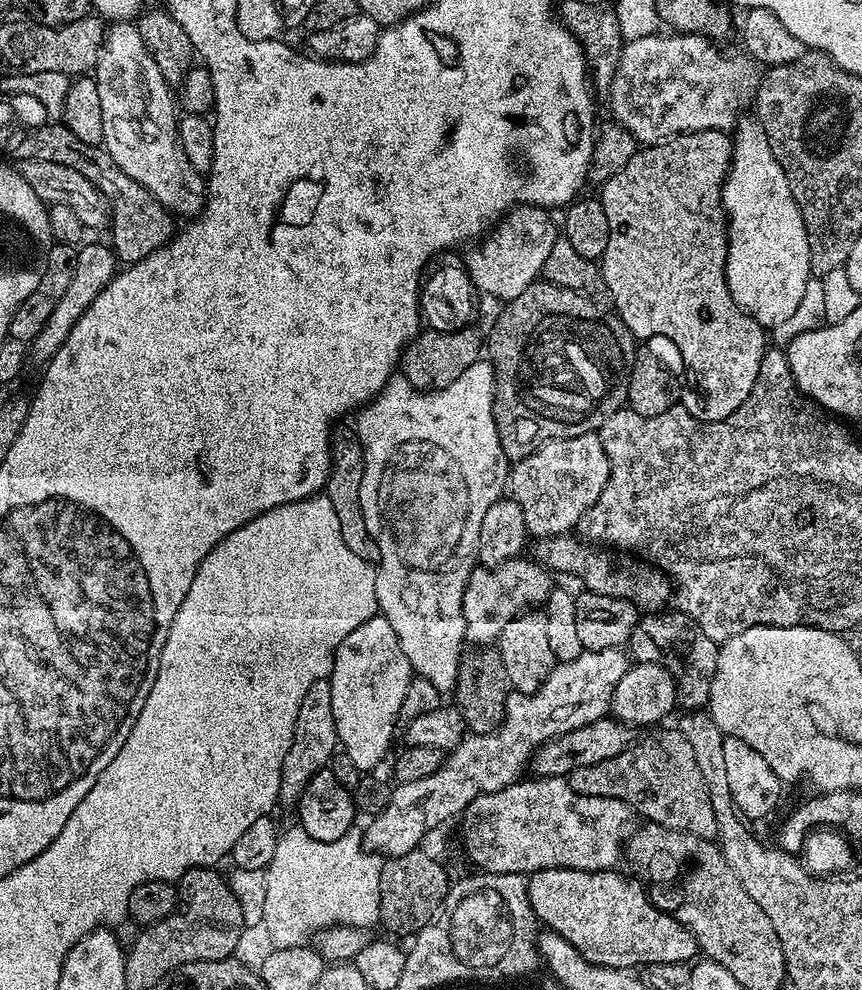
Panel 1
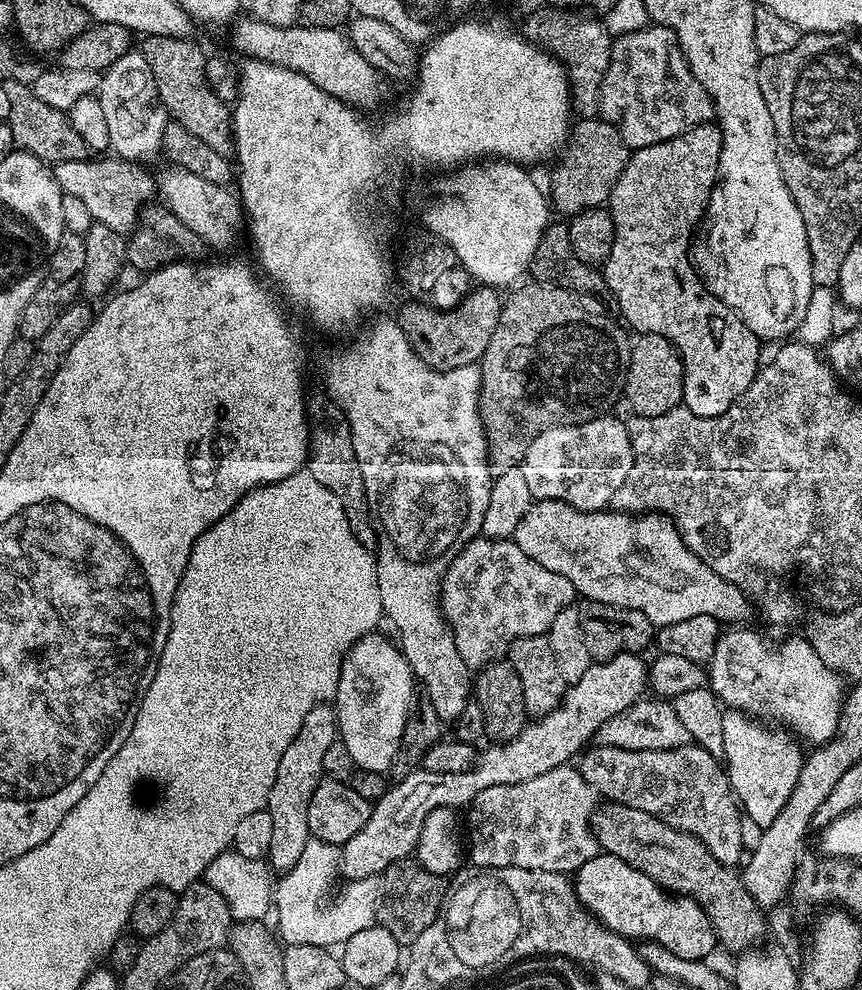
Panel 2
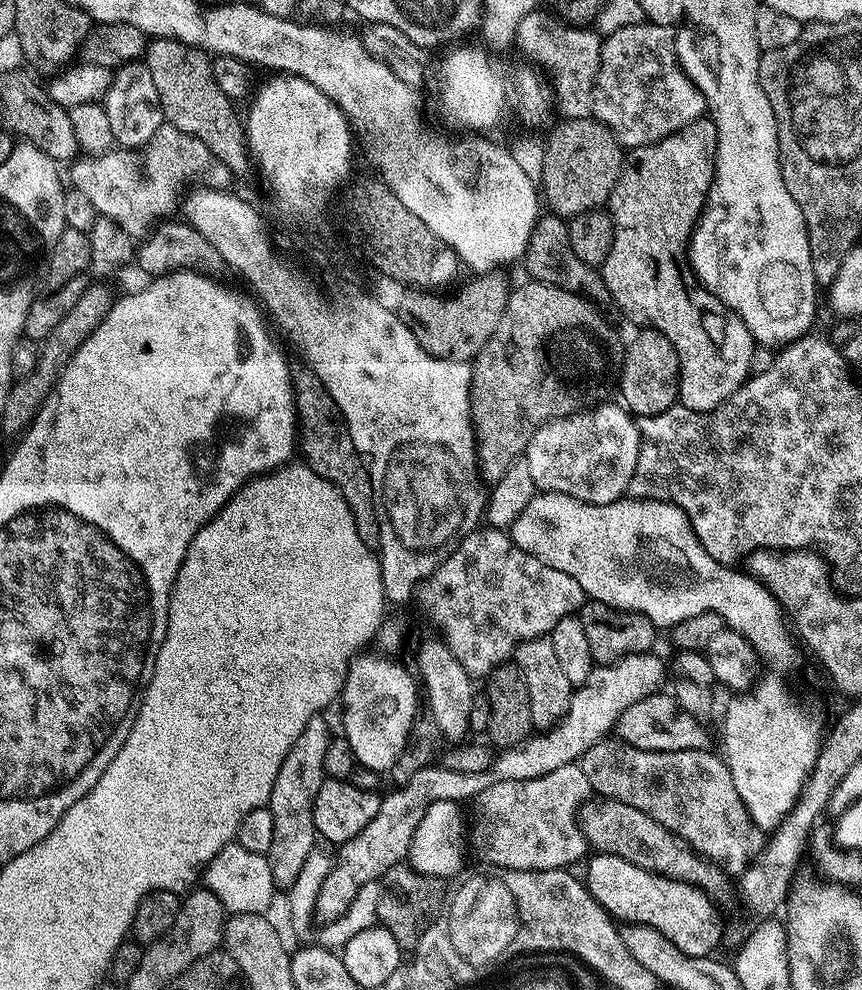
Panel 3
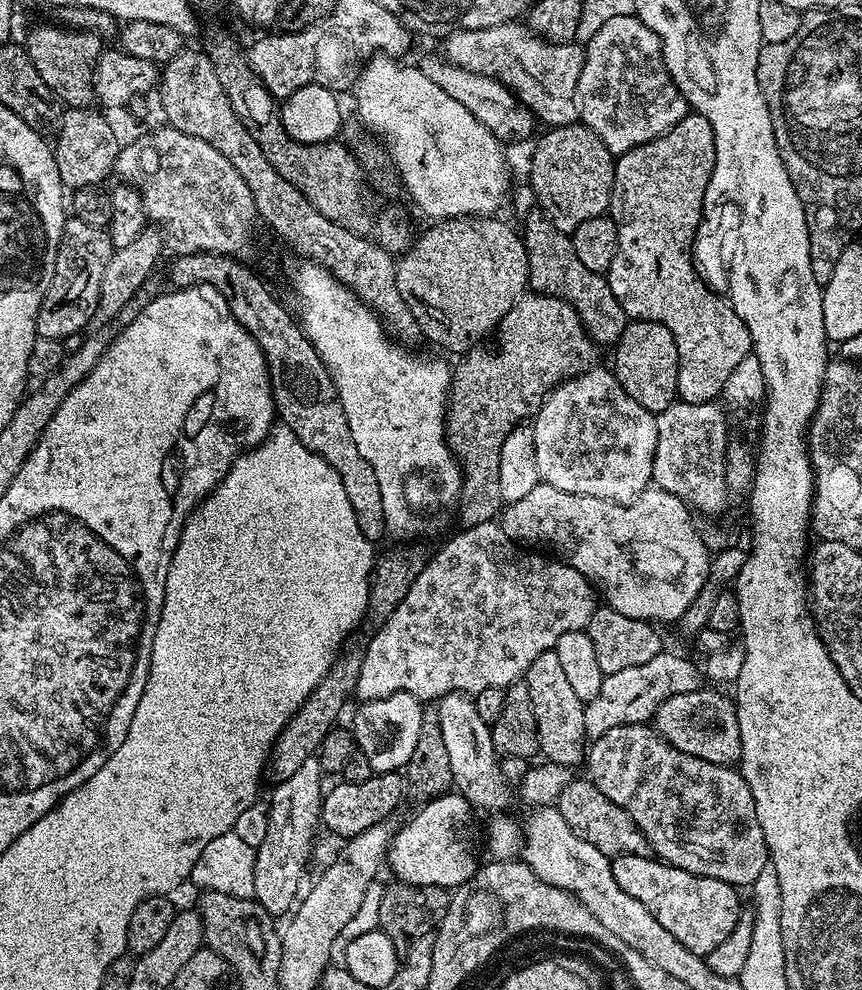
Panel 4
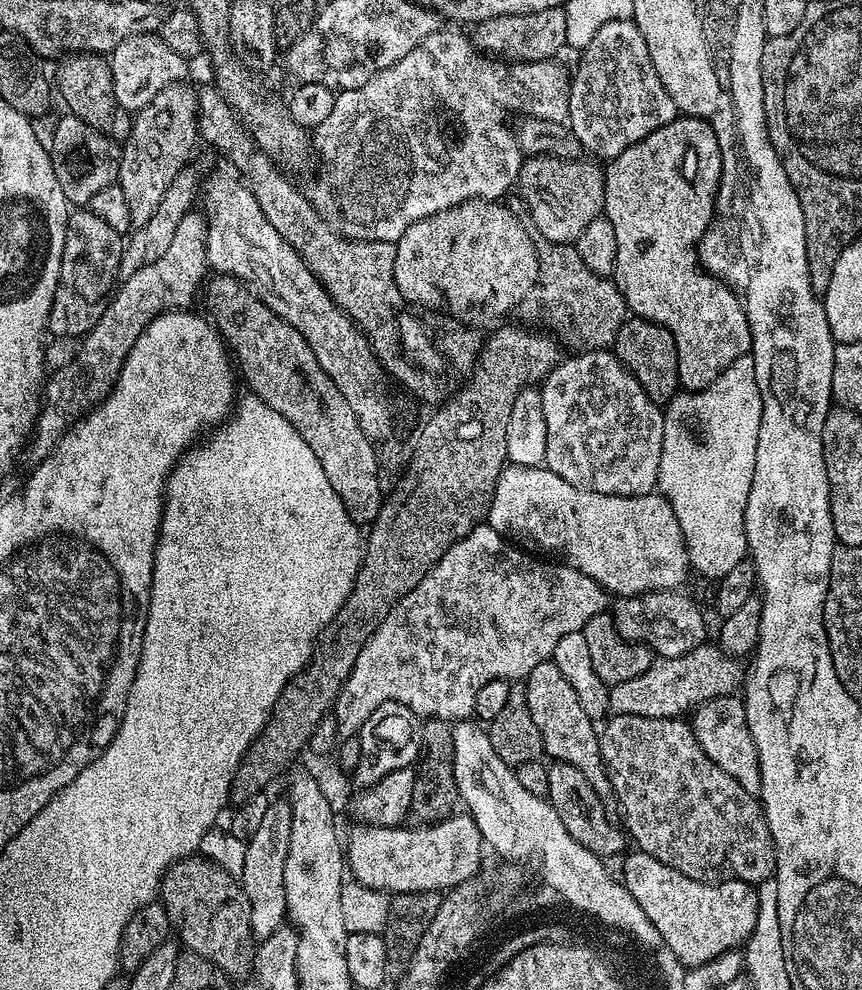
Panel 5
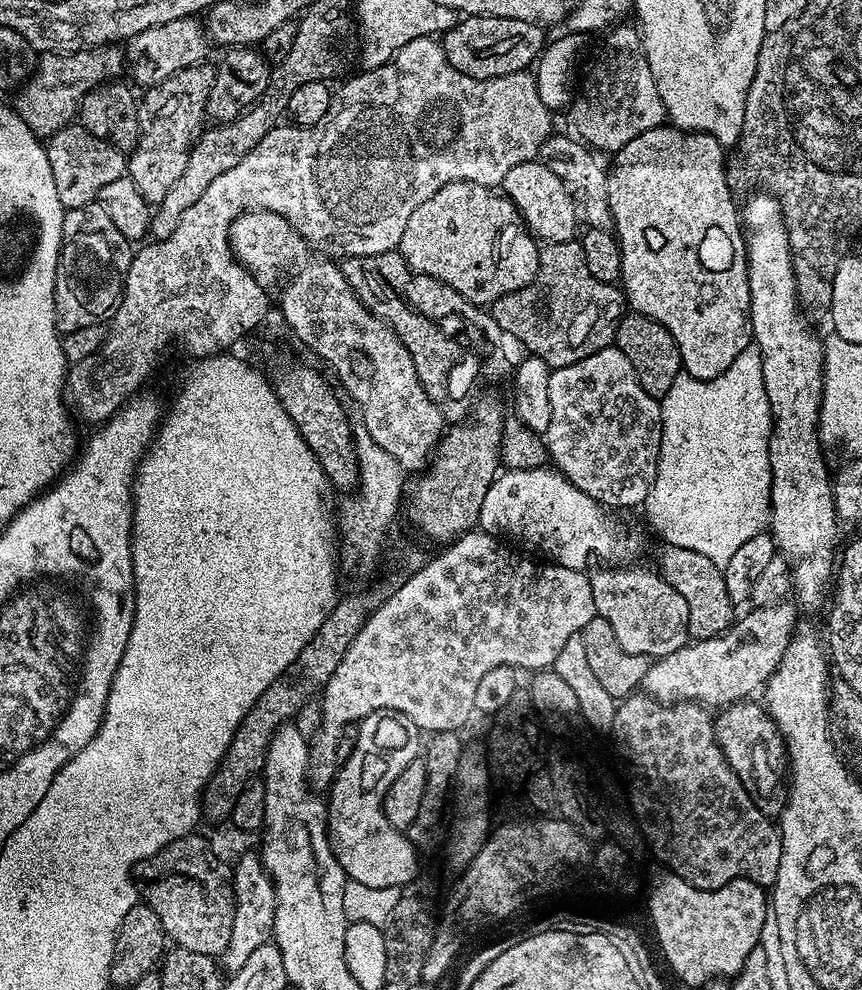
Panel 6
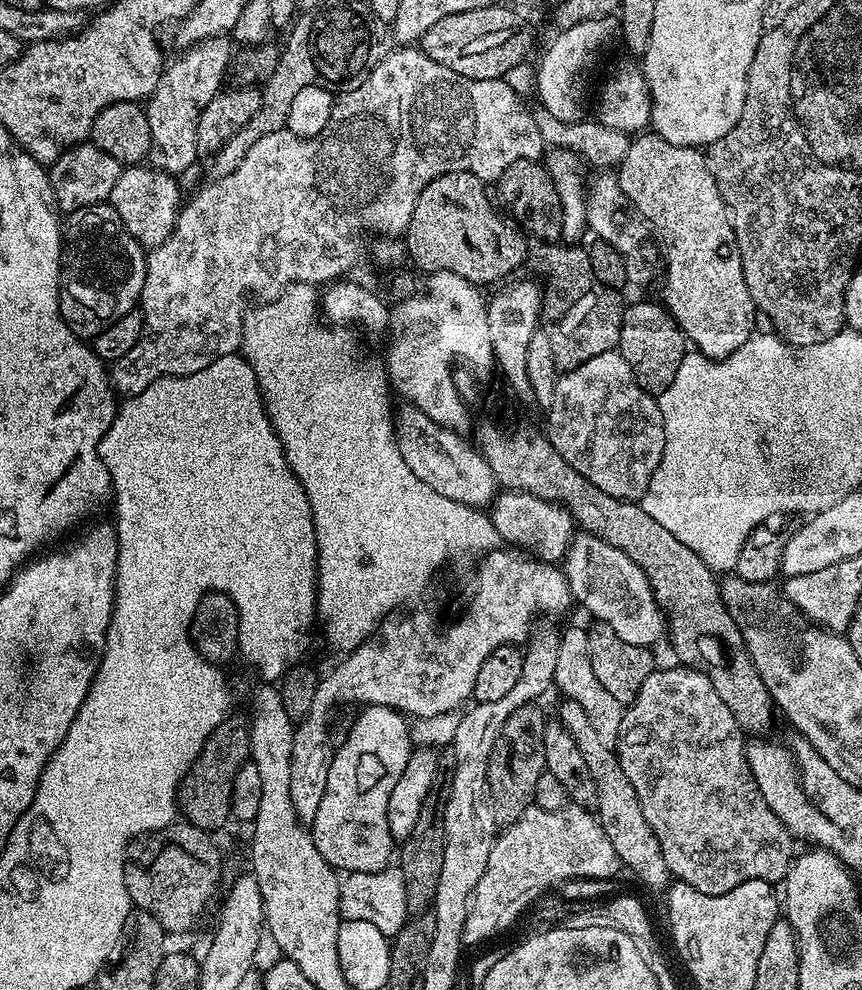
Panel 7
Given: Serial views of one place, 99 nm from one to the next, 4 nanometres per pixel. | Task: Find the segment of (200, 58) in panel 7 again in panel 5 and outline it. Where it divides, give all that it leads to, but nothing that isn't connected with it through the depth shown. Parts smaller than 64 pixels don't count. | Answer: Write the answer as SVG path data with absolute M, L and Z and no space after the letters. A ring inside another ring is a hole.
M179 82L165 87L146 107L135 113L132 132L123 141L120 150L120 179L122 194L126 194L126 206L130 206L132 228L146 226L154 214L166 186L174 182L179 172L183 172L192 151L198 145L196 126L197 89L187 88L188 84Z

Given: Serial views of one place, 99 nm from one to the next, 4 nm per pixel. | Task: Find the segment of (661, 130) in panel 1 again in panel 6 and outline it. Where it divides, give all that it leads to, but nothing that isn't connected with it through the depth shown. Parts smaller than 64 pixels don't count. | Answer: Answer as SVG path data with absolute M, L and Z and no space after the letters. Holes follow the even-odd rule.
M616 26L607 33L604 49L600 57L592 64L588 77L583 77L578 91L570 105L572 124L575 135L583 140L589 148L604 154L615 154L626 146L626 142L634 142L638 134L646 134L646 130L654 130L665 123L666 113L662 106L662 94L658 94L658 86L654 86L654 74L650 74L650 62L644 53L644 44L640 41L639 31L635 27L620 28Z

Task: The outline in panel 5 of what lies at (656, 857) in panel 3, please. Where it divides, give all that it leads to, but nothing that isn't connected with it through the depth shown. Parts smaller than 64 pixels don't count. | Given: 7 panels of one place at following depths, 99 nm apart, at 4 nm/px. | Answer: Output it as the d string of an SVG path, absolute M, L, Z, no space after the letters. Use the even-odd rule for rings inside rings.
M552 762L547 767L549 790L546 799L558 814L558 818L562 818L562 826L566 826L570 838L574 838L574 842L586 846L586 850L590 850L595 856L609 858L608 856L618 855L617 857L619 857L625 851L626 836L621 825L612 824L611 818L608 817L608 812L604 809L599 794L596 793L597 785L588 780L586 774L582 774L582 770L578 770L578 766Z

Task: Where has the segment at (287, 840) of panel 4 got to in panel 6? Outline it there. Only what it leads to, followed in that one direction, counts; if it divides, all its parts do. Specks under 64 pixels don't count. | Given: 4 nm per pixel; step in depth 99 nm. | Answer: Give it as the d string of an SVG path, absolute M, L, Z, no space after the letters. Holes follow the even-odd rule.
M255 851L246 853L237 864L234 864L232 885L236 899L234 927L230 930L230 942L222 957L223 971L228 974L242 970L243 964L250 959L250 954L254 954L258 946L267 944L273 939L272 927L276 909L276 888L272 885L272 879L268 877L264 861Z

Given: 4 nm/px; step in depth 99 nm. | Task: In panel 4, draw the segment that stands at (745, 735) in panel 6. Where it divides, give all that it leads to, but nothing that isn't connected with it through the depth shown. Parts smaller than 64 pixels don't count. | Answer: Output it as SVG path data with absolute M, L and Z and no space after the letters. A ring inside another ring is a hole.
M701 686L694 692L674 694L674 698L668 698L662 702L662 706L658 706L654 717L656 732L666 742L694 758L715 764L735 765L742 750L736 701L731 695L723 696L720 692L723 691L712 686Z

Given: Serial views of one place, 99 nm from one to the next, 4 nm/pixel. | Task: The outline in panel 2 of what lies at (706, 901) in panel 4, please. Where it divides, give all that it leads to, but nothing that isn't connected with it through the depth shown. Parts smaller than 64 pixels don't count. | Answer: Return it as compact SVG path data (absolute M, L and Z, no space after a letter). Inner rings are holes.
M595 856L575 872L574 889L577 899L600 924L633 942L661 944L670 954L687 960L704 960L718 948L716 931L700 906L687 896L669 894L622 858Z

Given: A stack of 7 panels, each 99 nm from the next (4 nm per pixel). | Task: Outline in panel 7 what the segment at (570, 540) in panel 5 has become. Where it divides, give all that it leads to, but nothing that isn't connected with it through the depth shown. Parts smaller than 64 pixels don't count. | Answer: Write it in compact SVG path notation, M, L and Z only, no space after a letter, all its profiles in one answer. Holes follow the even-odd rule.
M504 490L490 505L494 530L498 530L501 541L529 557L543 560L545 564L563 561L569 541L574 536L574 521L563 506L544 501L534 494Z

